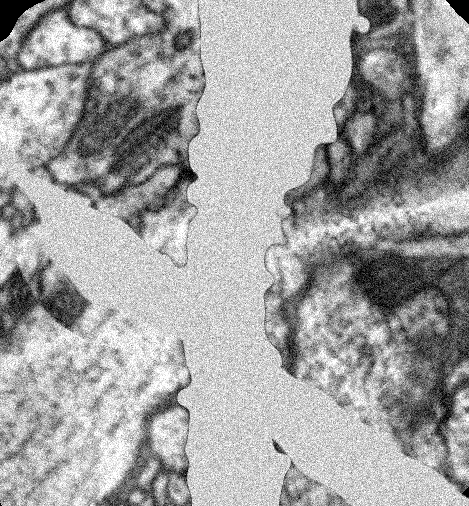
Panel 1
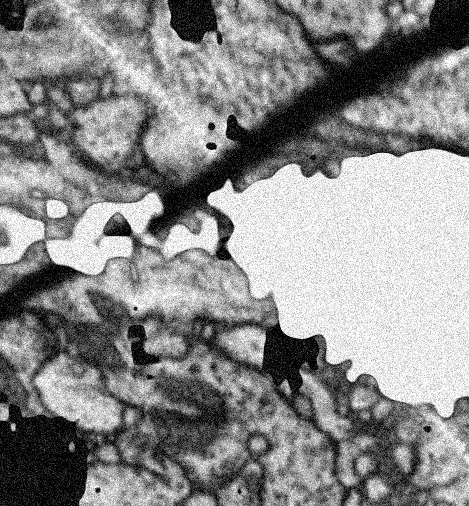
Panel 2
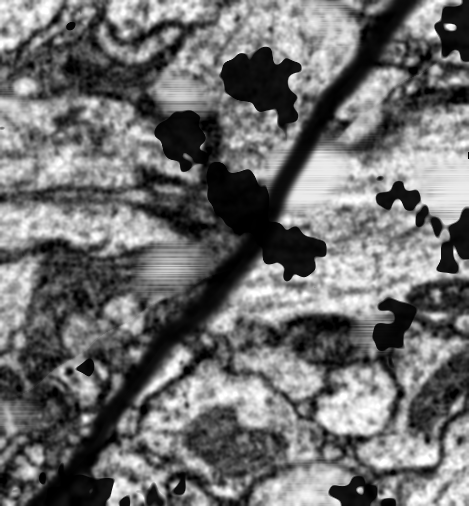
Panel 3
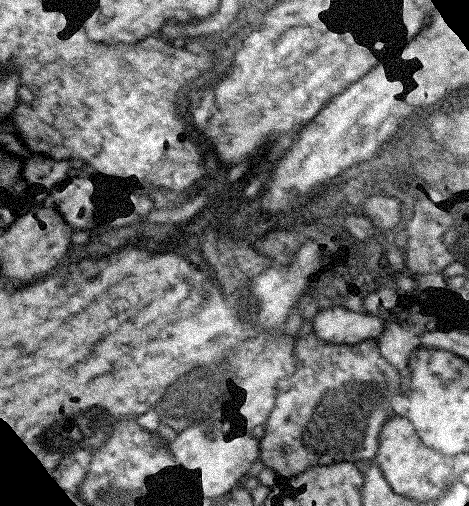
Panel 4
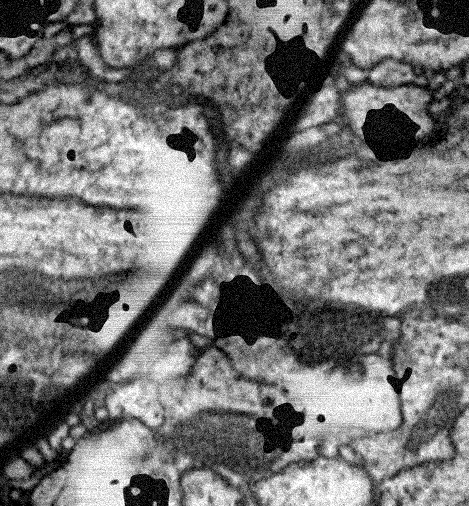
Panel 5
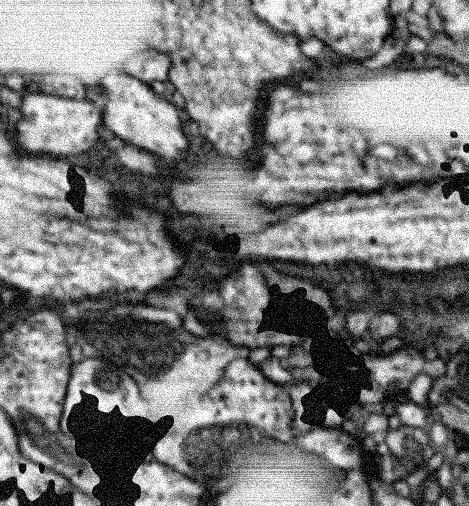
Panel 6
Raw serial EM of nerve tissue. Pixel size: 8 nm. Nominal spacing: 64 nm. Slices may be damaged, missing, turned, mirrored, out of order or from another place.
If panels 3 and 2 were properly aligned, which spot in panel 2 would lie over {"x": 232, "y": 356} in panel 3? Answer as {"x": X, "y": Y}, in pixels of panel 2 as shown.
{"x": 191, "y": 341}

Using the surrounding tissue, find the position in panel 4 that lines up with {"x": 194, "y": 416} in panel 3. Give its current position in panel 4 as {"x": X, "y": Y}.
{"x": 344, "y": 384}

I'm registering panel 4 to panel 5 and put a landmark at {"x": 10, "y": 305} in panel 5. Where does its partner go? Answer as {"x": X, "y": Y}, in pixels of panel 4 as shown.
{"x": 447, "y": 139}

